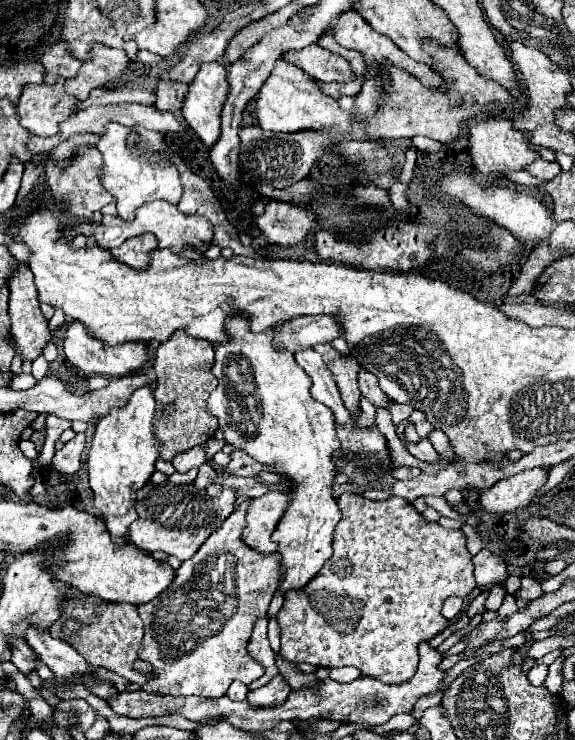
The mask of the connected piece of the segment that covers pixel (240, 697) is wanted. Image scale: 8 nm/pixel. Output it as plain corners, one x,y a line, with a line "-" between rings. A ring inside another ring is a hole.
234,681
234,683
230,685
230,689
228,689
226,695
228,695
232,701
244,701
246,695
248,695
248,687
246,687
244,683
240,683
240,681

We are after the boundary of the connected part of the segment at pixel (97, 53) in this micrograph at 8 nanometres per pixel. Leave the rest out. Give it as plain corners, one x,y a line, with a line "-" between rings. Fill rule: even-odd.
96,43
92,47
92,59
84,61
76,79
66,81
66,91
78,99
88,99
92,89
106,87
118,81
128,71
128,57
122,49
110,49

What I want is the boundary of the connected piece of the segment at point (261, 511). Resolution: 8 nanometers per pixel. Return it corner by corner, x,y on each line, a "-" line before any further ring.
268,491
268,495
252,499
246,513
242,541
262,555
274,553
278,545
270,539
270,535
280,517
284,515
288,503
290,501
286,491

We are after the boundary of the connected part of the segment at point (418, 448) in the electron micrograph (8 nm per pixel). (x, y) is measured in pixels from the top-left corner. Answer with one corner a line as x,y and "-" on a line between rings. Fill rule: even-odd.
420,441
420,443
406,443
406,449
414,455
414,457
418,457
418,459
422,459
422,461
428,461
428,463
434,463
434,461
438,461
440,459
440,455
436,453
436,449
432,447
432,443
430,441

